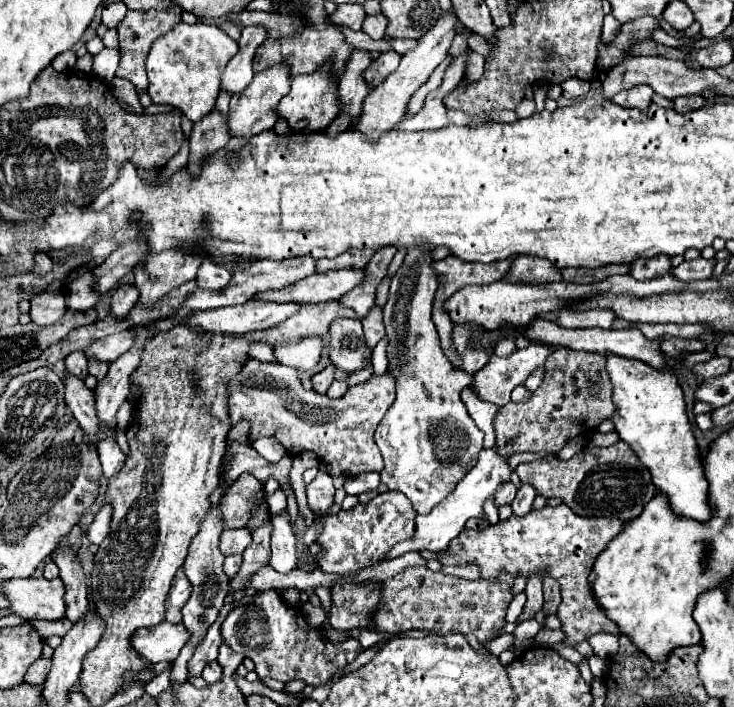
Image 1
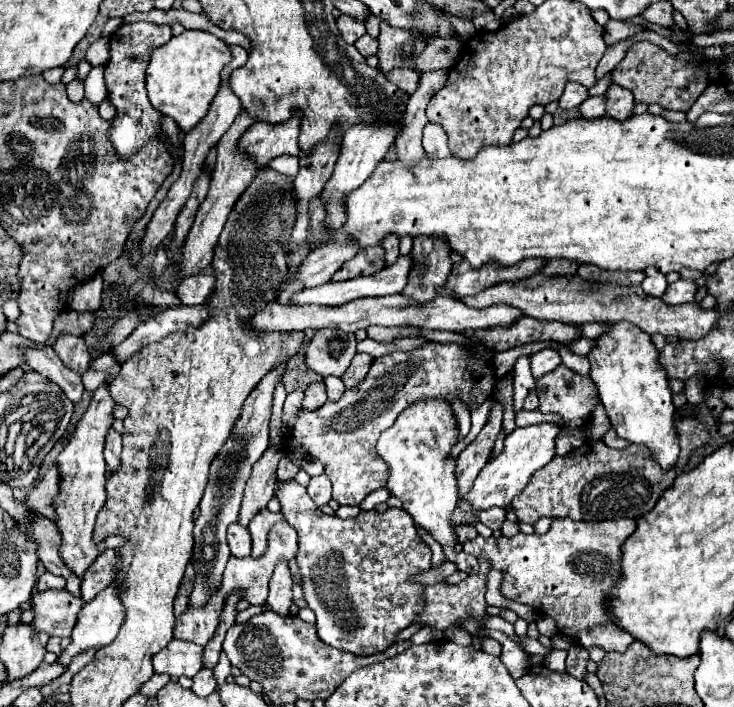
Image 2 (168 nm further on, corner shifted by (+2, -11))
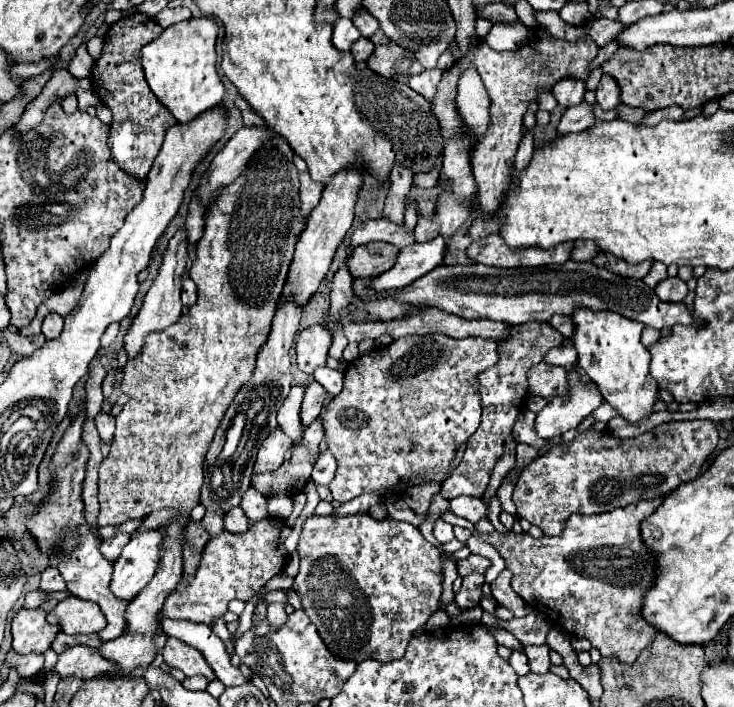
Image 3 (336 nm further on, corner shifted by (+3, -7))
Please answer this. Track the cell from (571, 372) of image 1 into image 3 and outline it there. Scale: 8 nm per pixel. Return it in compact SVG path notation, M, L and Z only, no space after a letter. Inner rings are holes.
M537 364L527 374L529 378L529 394L539 394L545 400L553 400L555 396L567 400L569 392L569 380L567 380L567 368L563 366L551 366L551 364Z

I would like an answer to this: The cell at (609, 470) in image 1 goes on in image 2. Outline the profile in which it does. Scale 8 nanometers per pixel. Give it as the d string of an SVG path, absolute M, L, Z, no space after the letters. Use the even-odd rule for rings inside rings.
M680 416L676 420L676 432L678 432L682 450L680 450L676 466L670 470L662 470L660 464L656 464L652 460L652 452L648 452L648 448L644 448L640 444L630 444L624 450L614 450L614 448L608 448L602 440L590 440L566 456L554 456L544 468L534 472L532 480L528 480L528 486L524 488L524 492L514 496L510 508L516 512L518 522L526 522L526 524L536 524L544 516L572 518L572 520L614 520L614 518L624 518L624 516L640 518L642 514L650 512L656 506L656 500L662 496L662 492L674 484L676 474L684 470L684 466L688 464L694 450L702 448L710 440L706 424L702 424L700 420L690 418L690 416L686 416L686 418Z

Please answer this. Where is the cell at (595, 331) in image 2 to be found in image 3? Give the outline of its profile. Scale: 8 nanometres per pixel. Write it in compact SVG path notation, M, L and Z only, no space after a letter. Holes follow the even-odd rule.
M553 316L553 318L549 320L549 324L551 324L557 332L561 332L565 338L571 338L571 336L575 334L575 324L573 324L573 320L567 318L567 316Z

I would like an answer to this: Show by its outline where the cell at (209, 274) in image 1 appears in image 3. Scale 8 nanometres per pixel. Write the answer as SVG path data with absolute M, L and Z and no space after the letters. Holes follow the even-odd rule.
M185 278L183 280L181 300L183 300L183 306L193 306L195 300L197 300L197 286L195 286L195 282L191 278Z

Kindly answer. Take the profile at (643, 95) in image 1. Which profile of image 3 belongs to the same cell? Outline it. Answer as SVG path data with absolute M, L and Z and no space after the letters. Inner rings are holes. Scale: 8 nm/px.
M611 76L601 78L597 86L597 104L603 110L613 110L617 104L621 104L621 90Z

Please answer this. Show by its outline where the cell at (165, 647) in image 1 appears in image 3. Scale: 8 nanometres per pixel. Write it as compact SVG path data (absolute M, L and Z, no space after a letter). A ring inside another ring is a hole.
M167 638L165 648L163 648L163 662L169 668L179 668L185 676L201 674L207 680L215 678L207 660L203 660L203 654L195 652L195 648L191 648L189 644L183 644L181 640L175 640L175 638Z

